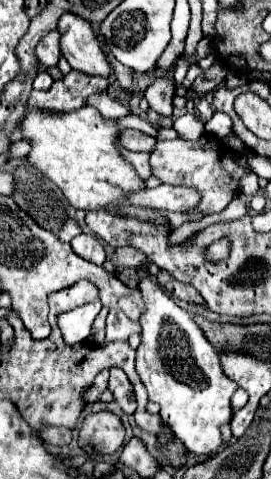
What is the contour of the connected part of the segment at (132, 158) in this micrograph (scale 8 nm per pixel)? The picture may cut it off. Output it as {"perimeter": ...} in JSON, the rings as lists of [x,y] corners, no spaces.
{"perimeter":[[[121,149],[121,153],[125,155],[125,159],[129,163],[133,163],[133,167],[137,169],[137,173],[143,177],[143,179],[149,179],[151,177],[151,165],[149,165],[149,153],[131,153],[127,149]]]}

